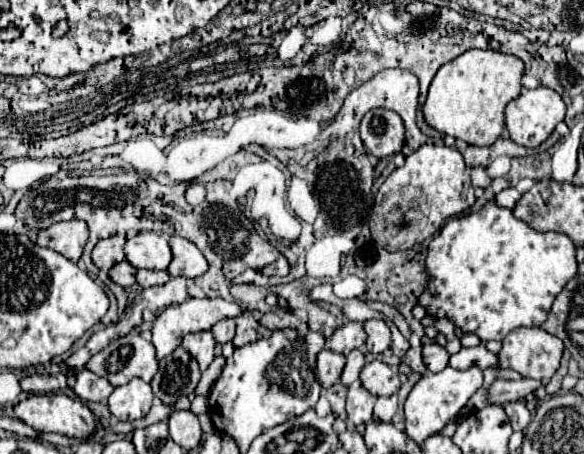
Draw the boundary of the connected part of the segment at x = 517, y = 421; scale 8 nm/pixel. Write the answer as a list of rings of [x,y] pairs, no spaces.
[[[512,401],[504,405],[506,415],[514,427],[514,431],[524,431],[524,427],[530,423],[530,411],[526,409],[524,401]]]

